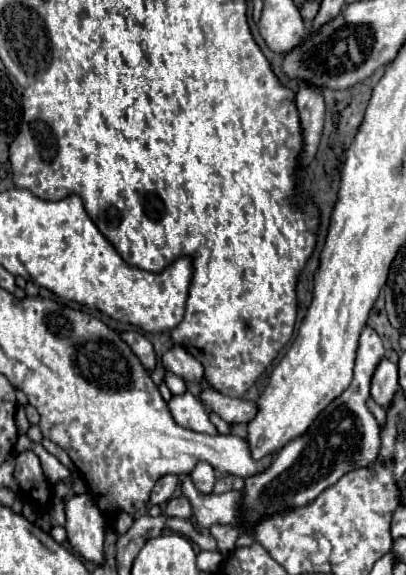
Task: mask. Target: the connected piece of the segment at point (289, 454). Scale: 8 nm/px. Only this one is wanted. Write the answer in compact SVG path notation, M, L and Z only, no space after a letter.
M366 327L360 335L360 345L358 345L358 353L356 353L356 365L354 365L354 379L350 383L350 387L338 397L334 399L318 417L316 421L310 425L310 429L290 441L270 463L268 469L264 469L258 475L252 475L246 479L244 485L244 511L242 511L242 525L250 527L256 521L260 521L264 515L272 515L278 511L284 511L284 507L300 507L310 503L312 499L316 499L326 487L334 485L346 471L352 471L354 467L366 467L368 463L372 463L378 455L378 447L380 447L380 425L374 419L374 415L368 411L366 407L366 399L370 395L370 375L374 373L374 367L378 365L378 359L384 357L384 345L382 339L378 337L378 333L370 327Z

